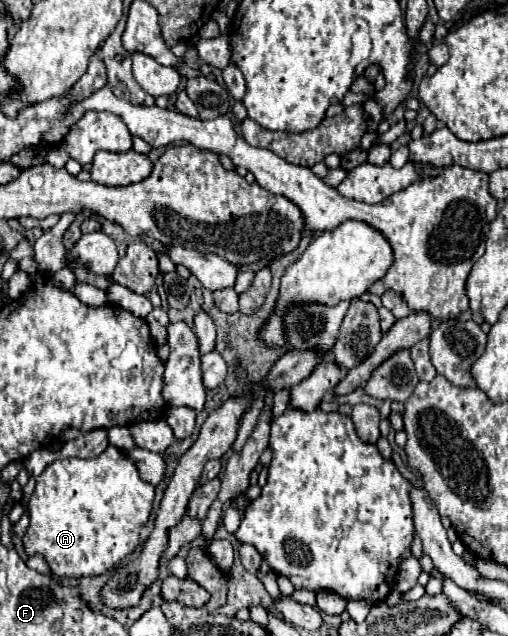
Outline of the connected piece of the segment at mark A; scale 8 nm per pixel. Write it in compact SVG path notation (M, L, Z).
M108 446L96 458L62 458L46 466L38 476L34 494L28 502L30 526L22 538L28 556L42 556L58 578L100 576L124 562L140 544L140 534L148 522L154 502L154 486L138 476L136 466L114 446Z

